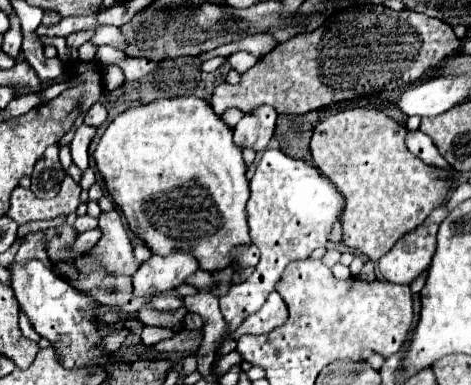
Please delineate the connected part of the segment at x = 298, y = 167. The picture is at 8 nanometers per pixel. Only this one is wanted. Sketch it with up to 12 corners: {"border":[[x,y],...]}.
{"border":[[263,152],[247,220],[255,272],[219,298],[227,336],[289,262],[327,246],[343,196],[315,166]]}

